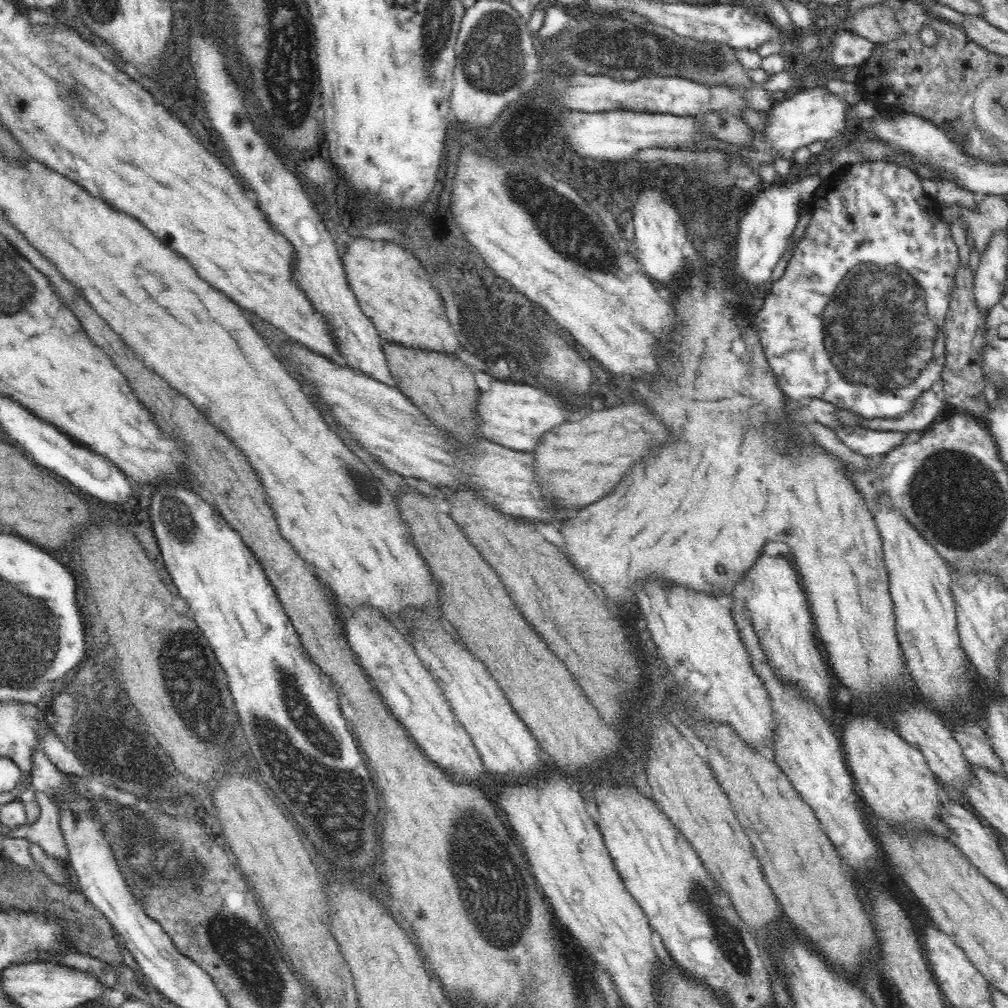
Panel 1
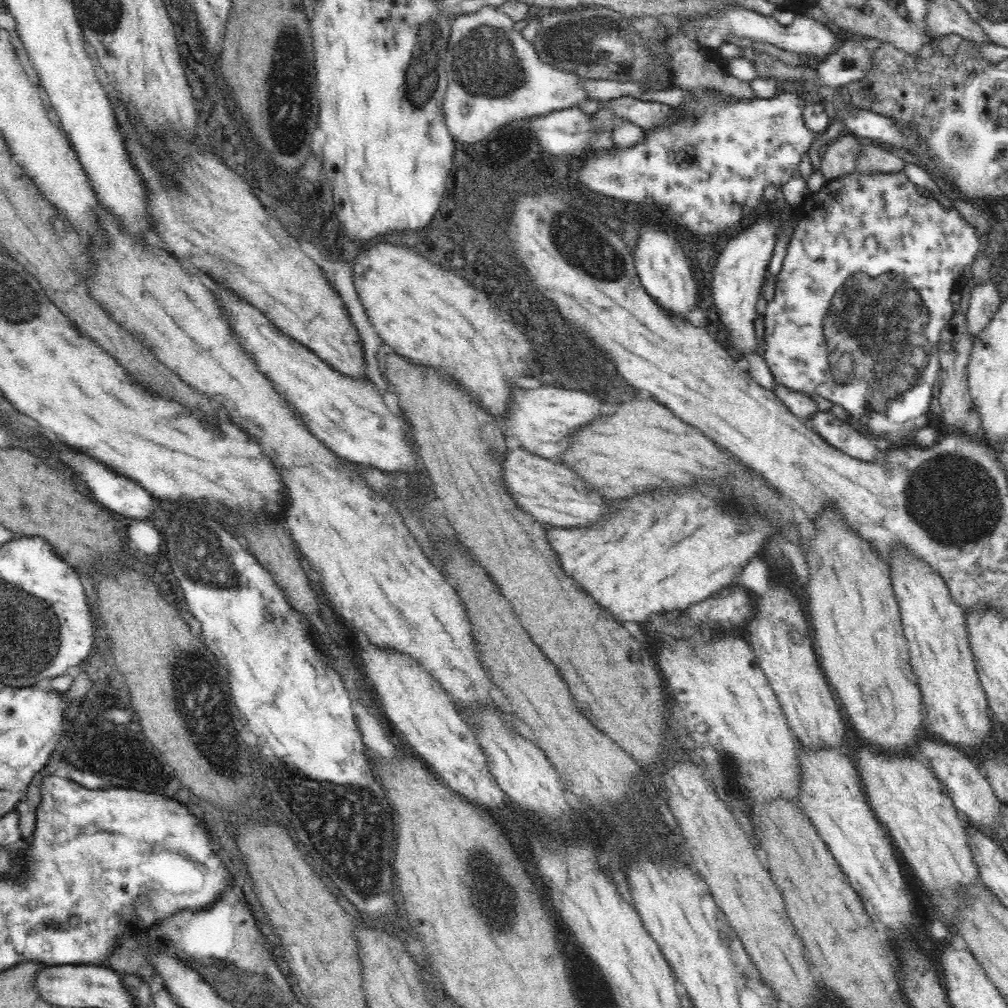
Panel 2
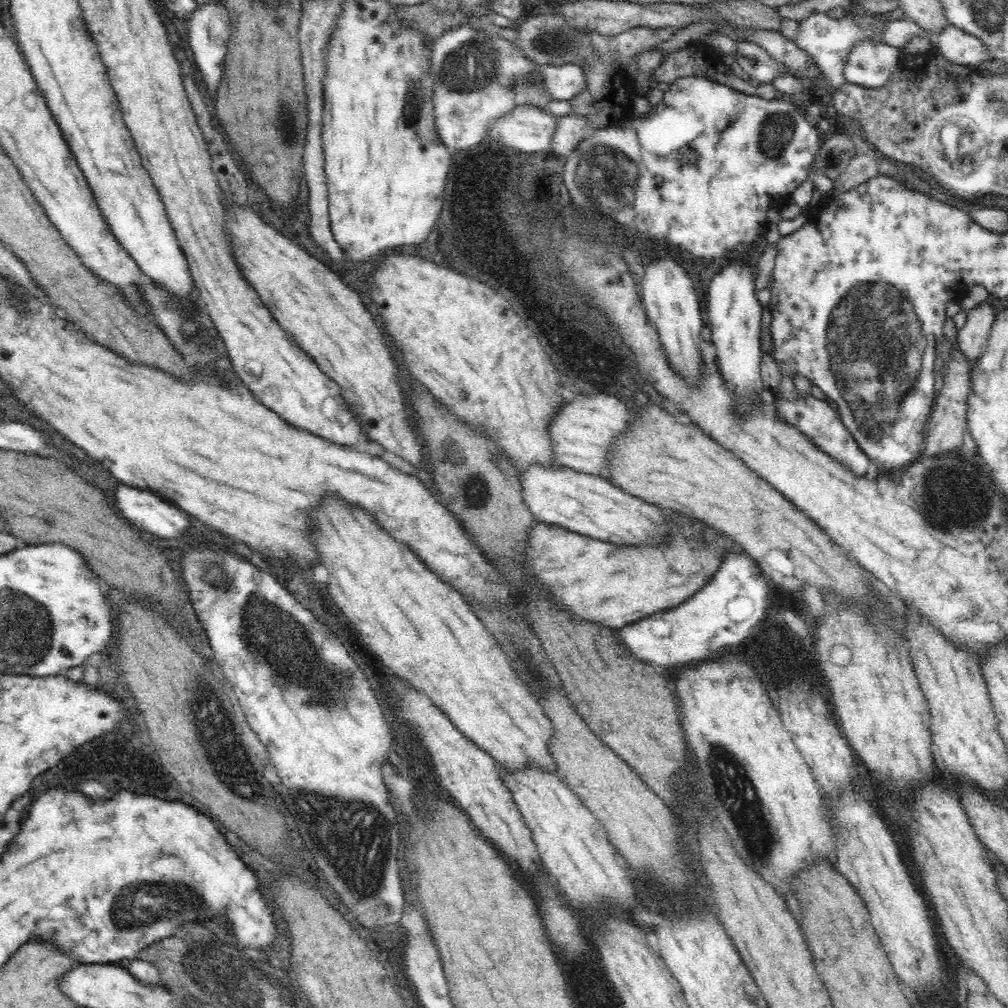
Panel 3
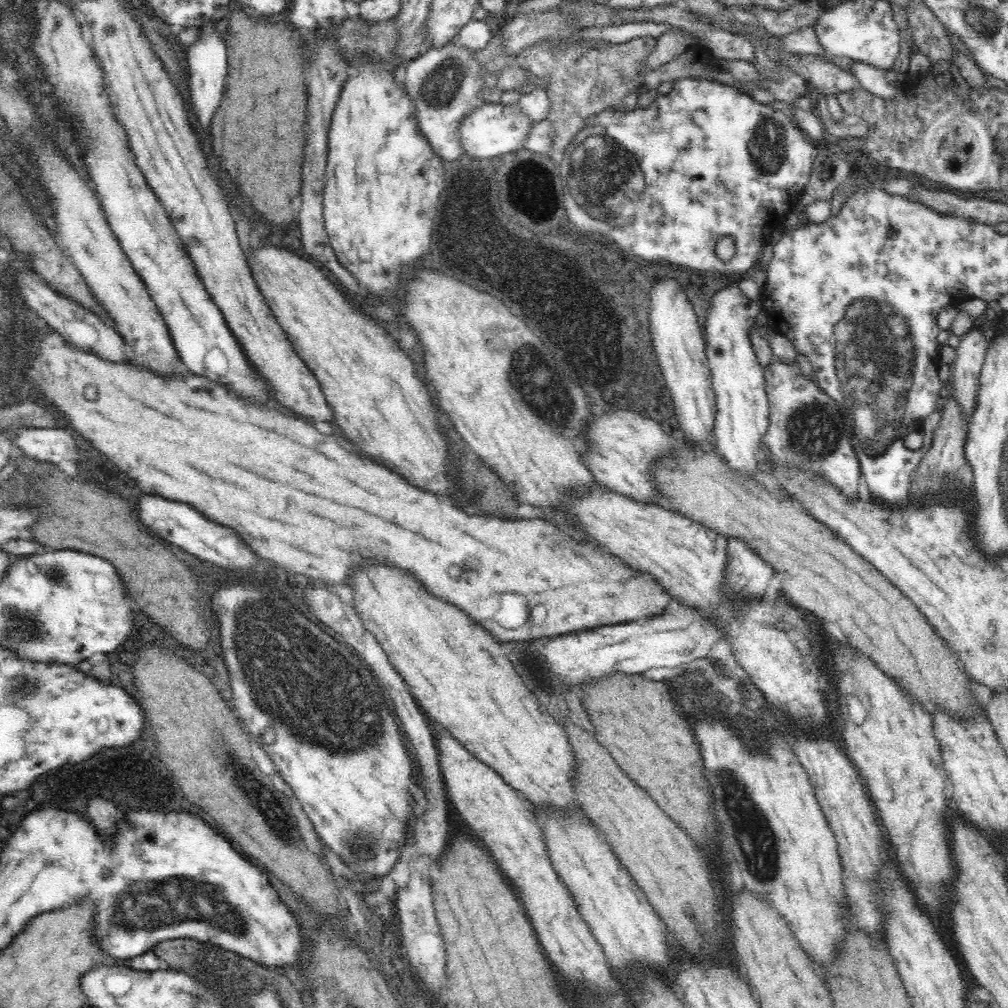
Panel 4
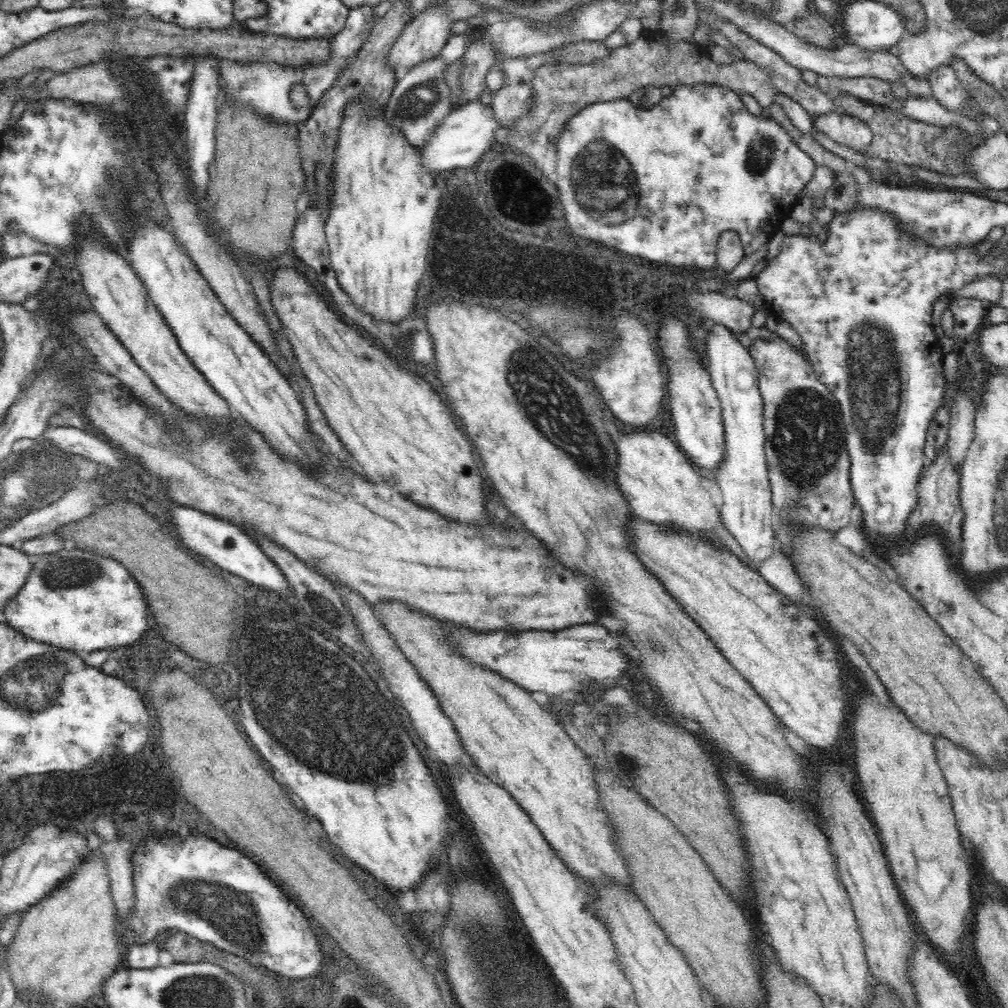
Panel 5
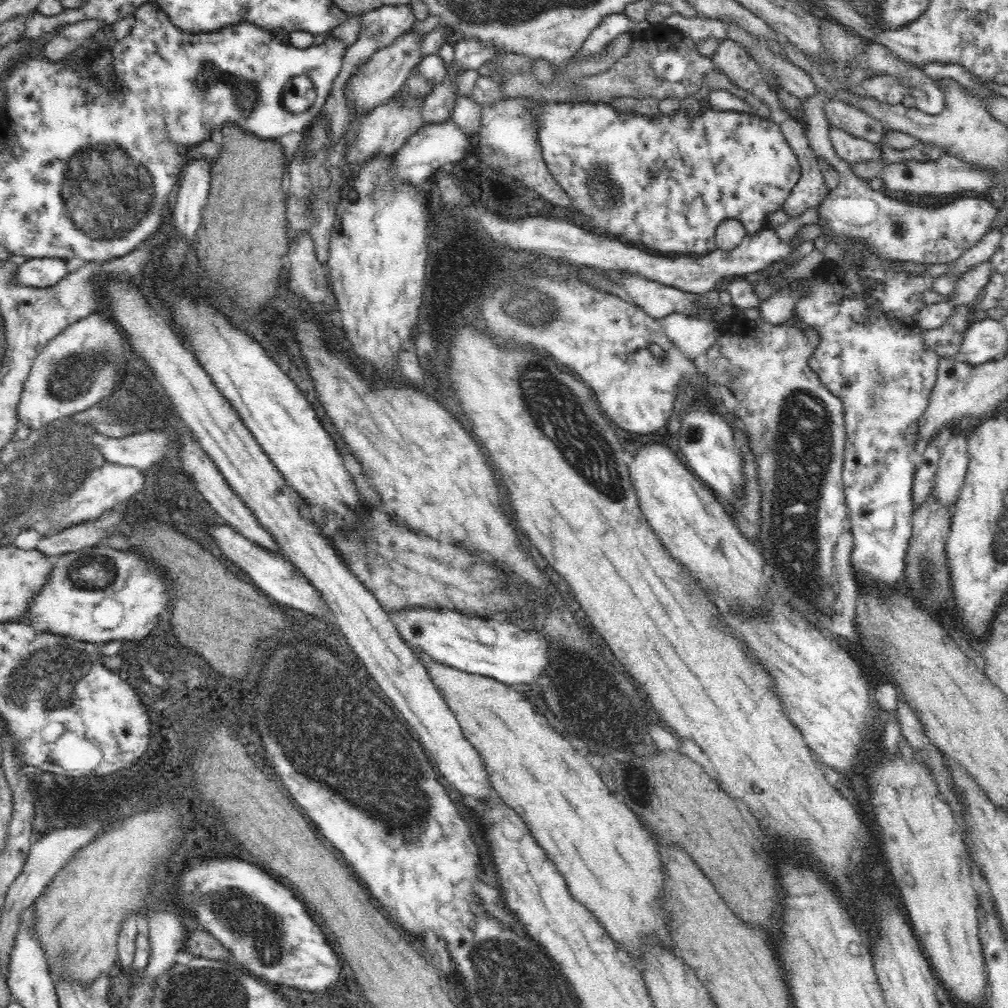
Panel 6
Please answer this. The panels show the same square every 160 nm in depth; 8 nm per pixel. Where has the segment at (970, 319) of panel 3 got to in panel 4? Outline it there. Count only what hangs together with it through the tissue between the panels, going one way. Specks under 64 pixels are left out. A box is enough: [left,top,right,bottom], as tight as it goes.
[952,328,988,418]

